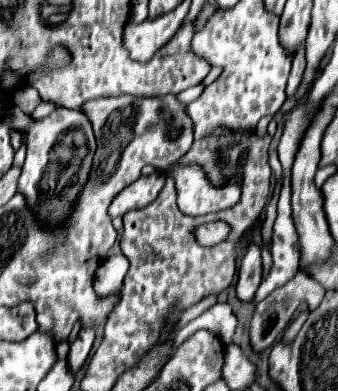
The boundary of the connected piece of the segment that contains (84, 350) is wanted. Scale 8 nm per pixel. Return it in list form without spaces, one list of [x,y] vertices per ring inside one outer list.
[[[81,329],[79,337],[71,343],[67,355],[67,369],[71,369],[71,375],[77,375],[77,371],[83,367],[93,341],[95,341],[95,329]]]

